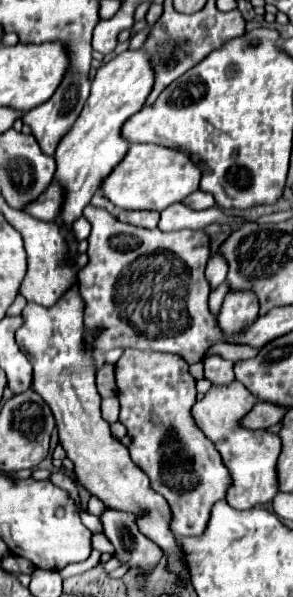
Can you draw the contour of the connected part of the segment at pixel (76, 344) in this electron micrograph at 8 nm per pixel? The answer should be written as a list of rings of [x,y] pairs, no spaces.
[[[74,287],[54,307],[42,307],[36,303],[28,303],[24,307],[24,325],[16,331],[16,341],[20,349],[28,353],[34,367],[32,387],[50,405],[56,417],[60,443],[74,463],[78,481],[90,491],[90,495],[96,495],[104,505],[112,509],[142,513],[138,529],[170,557],[172,571],[180,577],[184,575],[186,581],[190,579],[190,573],[186,565],[180,563],[180,557],[184,553],[182,547],[176,543],[174,533],[170,531],[172,515],[168,503],[150,487],[148,475],[144,475],[144,471],[140,471],[138,465],[132,463],[128,449],[112,437],[110,425],[100,415],[100,395],[94,383],[94,355],[86,349],[84,343],[82,303],[84,301],[78,293],[78,287]]]

